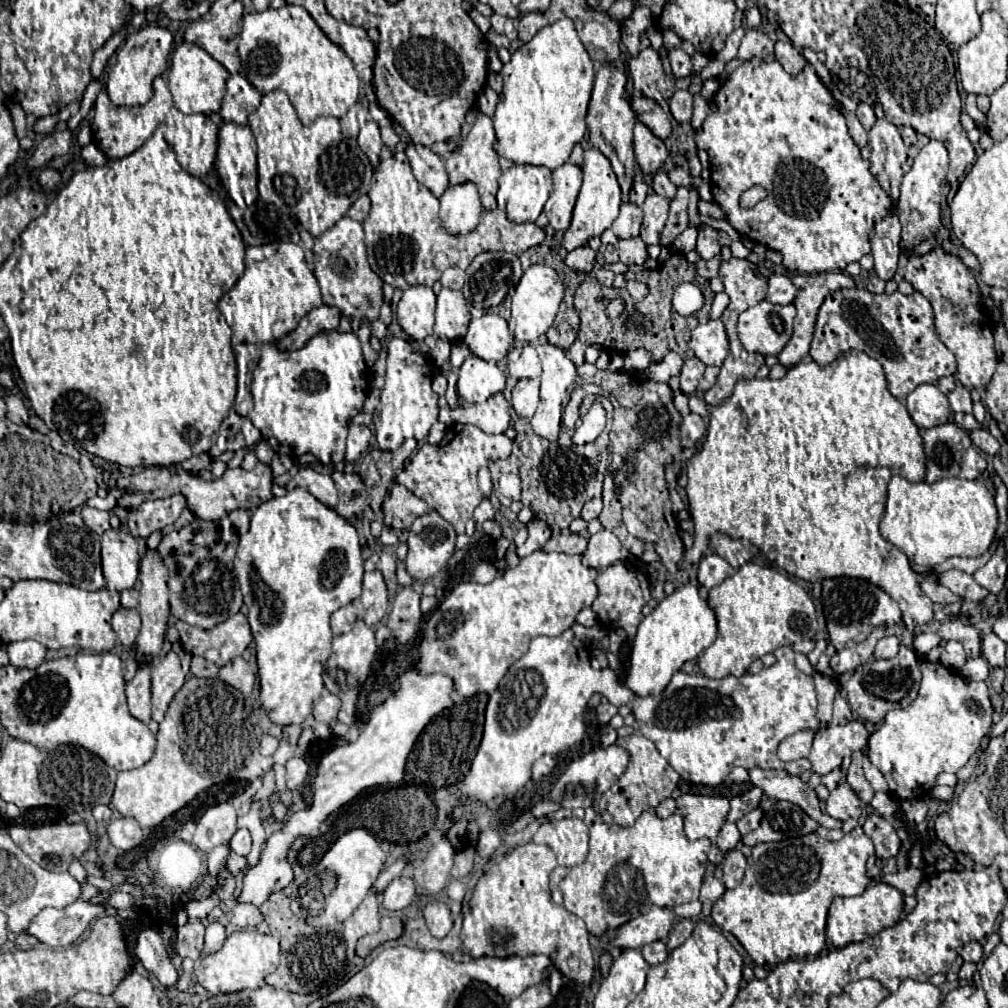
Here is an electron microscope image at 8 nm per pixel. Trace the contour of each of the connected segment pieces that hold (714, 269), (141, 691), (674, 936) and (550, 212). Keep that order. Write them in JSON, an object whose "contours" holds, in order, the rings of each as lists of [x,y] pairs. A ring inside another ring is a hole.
{"contours":[[[[717,255],[717,257],[713,257],[713,259],[701,259],[699,263],[697,263],[697,273],[701,275],[701,277],[705,277],[705,279],[713,279],[713,277],[717,277],[719,275],[719,265],[721,265],[721,257]]],[[[141,665],[137,675],[127,683],[127,703],[129,713],[141,723],[151,721],[151,667]]],[[[681,919],[681,921],[673,927],[673,931],[669,933],[667,947],[669,947],[669,949],[679,947],[693,931],[695,931],[695,921],[693,921],[693,919]]],[[[563,163],[553,171],[553,191],[545,203],[549,225],[555,231],[565,231],[581,189],[581,169],[573,163]]]]}

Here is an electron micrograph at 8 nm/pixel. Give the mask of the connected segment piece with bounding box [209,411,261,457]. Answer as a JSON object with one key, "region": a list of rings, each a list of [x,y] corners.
{"region":[[[231,411],[221,423],[217,443],[209,449],[209,455],[219,457],[223,451],[239,451],[257,441],[261,441],[261,431],[257,431],[247,417]]]}

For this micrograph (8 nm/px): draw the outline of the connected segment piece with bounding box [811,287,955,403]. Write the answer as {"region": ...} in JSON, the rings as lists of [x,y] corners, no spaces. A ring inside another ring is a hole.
{"region":[[[857,287],[831,293],[817,313],[811,357],[819,365],[829,365],[849,349],[859,349],[883,365],[889,391],[901,403],[917,385],[935,385],[941,377],[955,375],[955,355],[937,339],[933,309],[921,293],[903,295],[895,291],[891,295],[873,295]]]}

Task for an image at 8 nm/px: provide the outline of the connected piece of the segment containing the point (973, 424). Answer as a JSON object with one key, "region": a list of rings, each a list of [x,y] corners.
{"region":[[[971,413],[957,415],[957,417],[955,417],[955,421],[957,421],[957,425],[959,425],[959,427],[963,427],[963,429],[967,429],[967,431],[973,431],[973,429],[979,429],[979,427],[981,427],[981,423],[977,423],[977,421],[975,421],[975,417],[973,417]]]}

